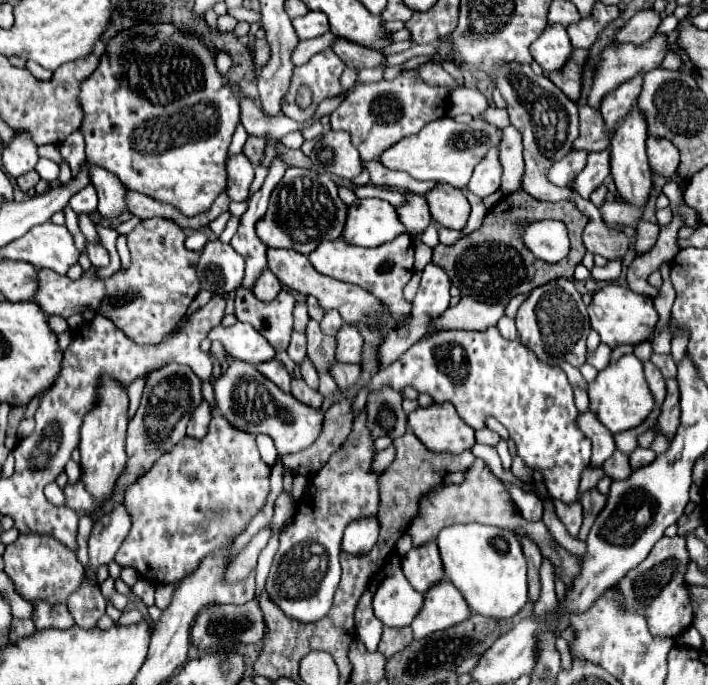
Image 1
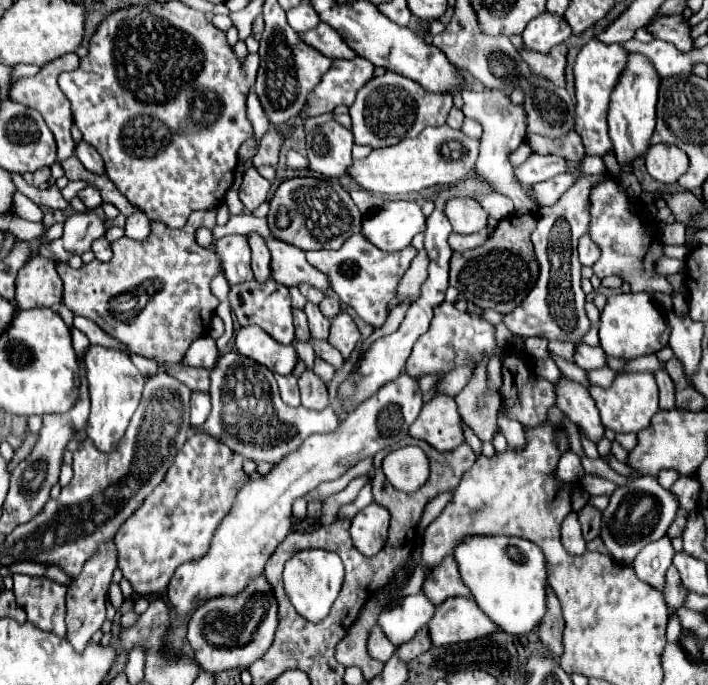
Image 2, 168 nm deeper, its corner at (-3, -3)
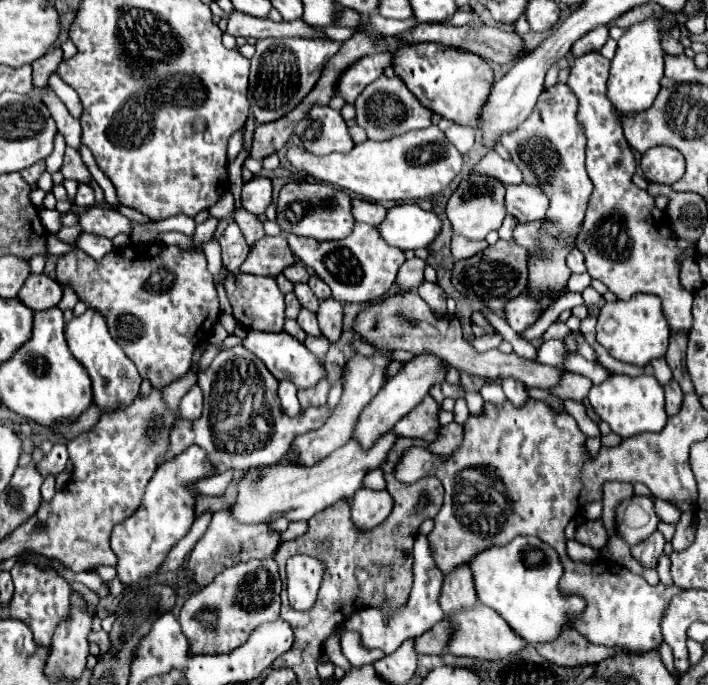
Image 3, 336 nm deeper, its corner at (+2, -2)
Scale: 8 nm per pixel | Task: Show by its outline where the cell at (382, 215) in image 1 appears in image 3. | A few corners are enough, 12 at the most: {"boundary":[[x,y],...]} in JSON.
{"boundary":[[418,204],[388,210],[378,230],[390,246],[418,250],[442,222]]}

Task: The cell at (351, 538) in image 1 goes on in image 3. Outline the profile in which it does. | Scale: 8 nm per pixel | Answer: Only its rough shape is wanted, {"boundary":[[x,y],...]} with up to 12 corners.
{"boundary":[[360,488],[352,522],[372,530],[392,512],[386,490]]}

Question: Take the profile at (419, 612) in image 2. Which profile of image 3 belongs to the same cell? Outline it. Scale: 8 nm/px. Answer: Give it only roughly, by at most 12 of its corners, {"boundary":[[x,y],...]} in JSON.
{"boundary":[[428,536],[413,546],[413,586],[386,624],[380,610],[354,612],[346,630],[366,648],[392,654],[444,618],[444,572]]}

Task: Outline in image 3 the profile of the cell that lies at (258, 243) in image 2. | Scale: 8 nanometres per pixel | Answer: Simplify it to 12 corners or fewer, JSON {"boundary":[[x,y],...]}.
{"boundary":[[246,208],[234,210],[246,242],[252,246],[264,236],[262,222]]}

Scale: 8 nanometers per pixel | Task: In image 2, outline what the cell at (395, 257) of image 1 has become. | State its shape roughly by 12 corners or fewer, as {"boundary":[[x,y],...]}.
{"boundary":[[357,233],[309,251],[343,305],[381,327],[417,249],[381,253]]}

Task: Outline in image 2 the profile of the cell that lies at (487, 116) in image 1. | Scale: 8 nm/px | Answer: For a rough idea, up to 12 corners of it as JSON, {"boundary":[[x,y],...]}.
{"boundary":[[465,119],[461,131],[469,137],[481,137],[481,123]]}

